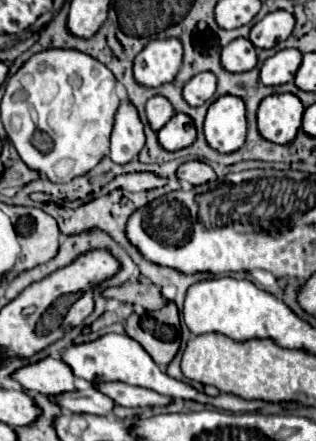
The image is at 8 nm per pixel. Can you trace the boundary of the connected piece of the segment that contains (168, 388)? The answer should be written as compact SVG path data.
M104 334L92 342L82 342L82 344L72 344L62 352L62 360L72 368L74 376L84 378L88 382L108 382L108 380L116 380L116 382L126 382L132 386L140 386L140 388L148 388L154 390L158 394L170 396L170 398L182 398L182 400L196 400L196 402L204 402L204 404L212 404L220 410L230 410L230 412L256 412L260 408L266 406L264 400L244 400L240 396L234 394L220 394L216 398L210 398L198 390L194 390L192 386L178 382L174 378L170 378L166 372L162 372L156 362L150 358L150 354L146 354L146 350L134 342L130 336L126 334Z

